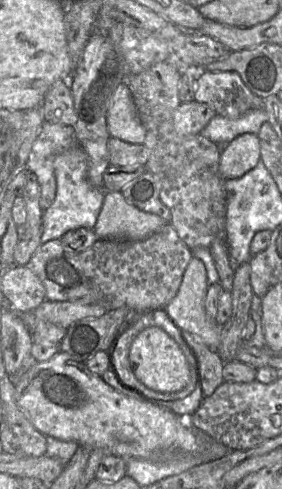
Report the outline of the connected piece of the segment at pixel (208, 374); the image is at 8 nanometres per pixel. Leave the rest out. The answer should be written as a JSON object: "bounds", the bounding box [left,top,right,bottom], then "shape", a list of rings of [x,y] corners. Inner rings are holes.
{"bounds":[182,329,224,397],"shape":[[[182,329],[182,335],[194,354],[203,397],[209,397],[224,382],[224,362],[216,350],[211,350],[193,334]]]}

